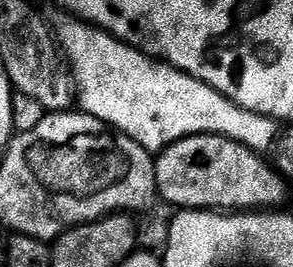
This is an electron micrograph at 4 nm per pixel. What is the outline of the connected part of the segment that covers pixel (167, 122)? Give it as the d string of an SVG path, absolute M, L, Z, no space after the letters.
M82 20L67 21L71 22L61 23L59 30L57 26L57 41L75 83L77 106L82 113L93 115L111 129L118 130L120 134L141 144L141 148L152 152L162 152L182 138L192 138L195 134L221 134L256 152L267 152L274 147L277 137L275 119L241 108L237 103L230 102L223 94L217 93L212 86L198 82L188 74L182 74L174 66L147 57L135 47L111 37L105 30L100 30Z

